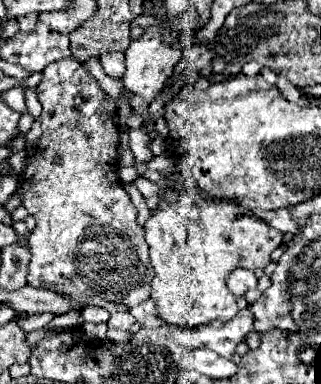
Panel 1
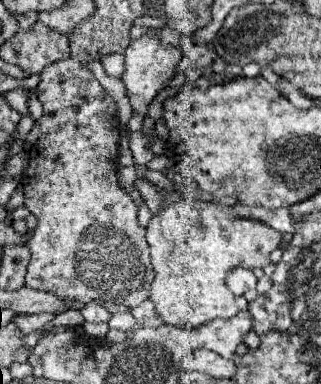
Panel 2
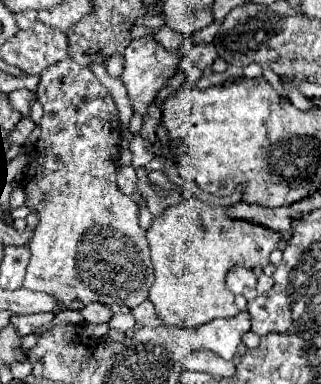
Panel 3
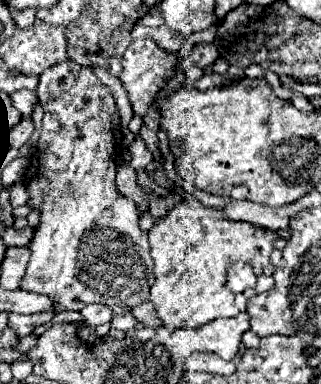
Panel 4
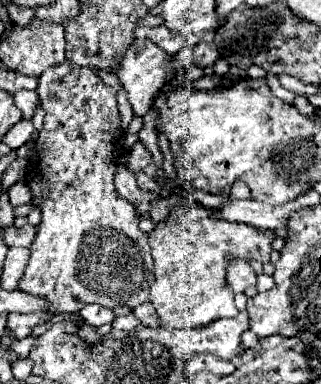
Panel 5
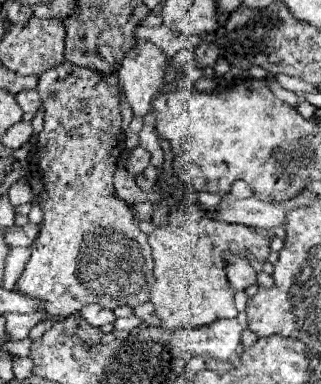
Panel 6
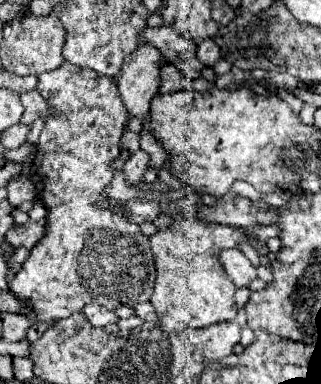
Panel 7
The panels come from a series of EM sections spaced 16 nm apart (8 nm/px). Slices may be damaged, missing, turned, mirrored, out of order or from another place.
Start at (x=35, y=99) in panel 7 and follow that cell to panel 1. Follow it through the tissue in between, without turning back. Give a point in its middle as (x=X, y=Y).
(x=17, y=100)

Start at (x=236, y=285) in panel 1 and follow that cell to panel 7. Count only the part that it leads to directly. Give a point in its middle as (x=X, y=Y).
(x=238, y=267)

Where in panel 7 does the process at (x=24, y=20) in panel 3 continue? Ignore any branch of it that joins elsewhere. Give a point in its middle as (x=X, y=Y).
(x=6, y=13)

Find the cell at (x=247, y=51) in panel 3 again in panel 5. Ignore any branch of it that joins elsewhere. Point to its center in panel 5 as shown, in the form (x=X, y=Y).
(x=272, y=37)

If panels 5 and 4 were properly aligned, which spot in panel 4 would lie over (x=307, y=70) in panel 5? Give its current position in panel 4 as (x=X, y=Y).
(x=307, y=70)

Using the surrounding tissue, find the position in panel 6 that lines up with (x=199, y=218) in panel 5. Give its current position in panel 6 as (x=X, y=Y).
(x=199, y=218)

